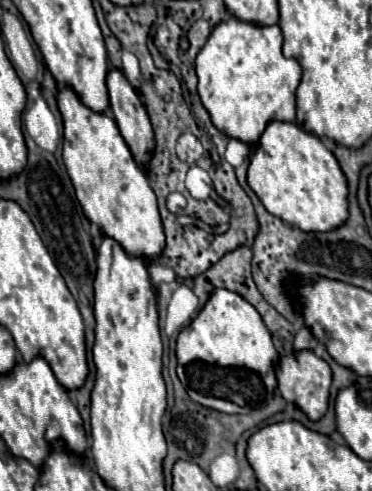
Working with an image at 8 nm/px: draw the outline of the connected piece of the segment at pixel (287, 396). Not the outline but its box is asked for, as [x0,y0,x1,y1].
[275,349,331,421]

